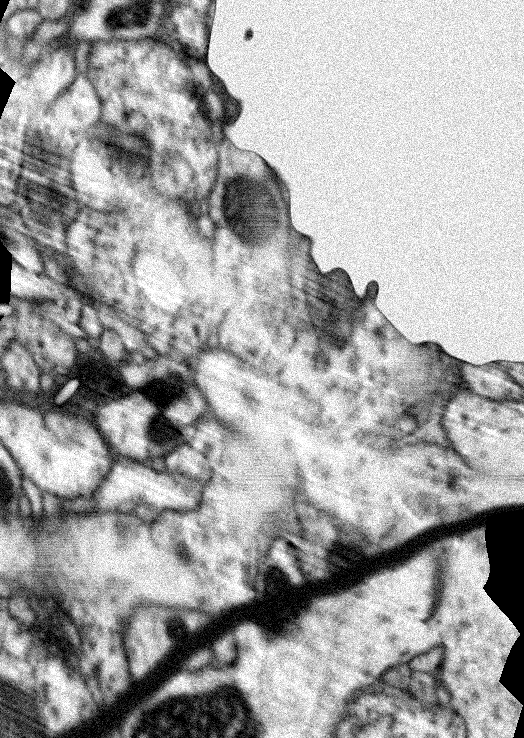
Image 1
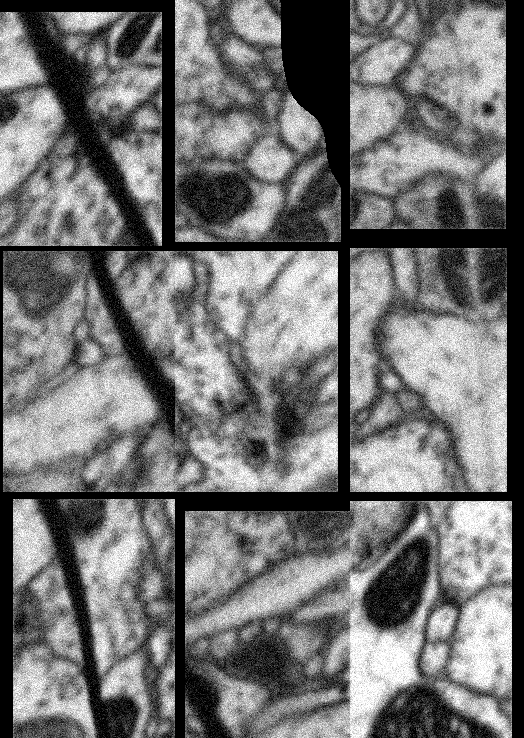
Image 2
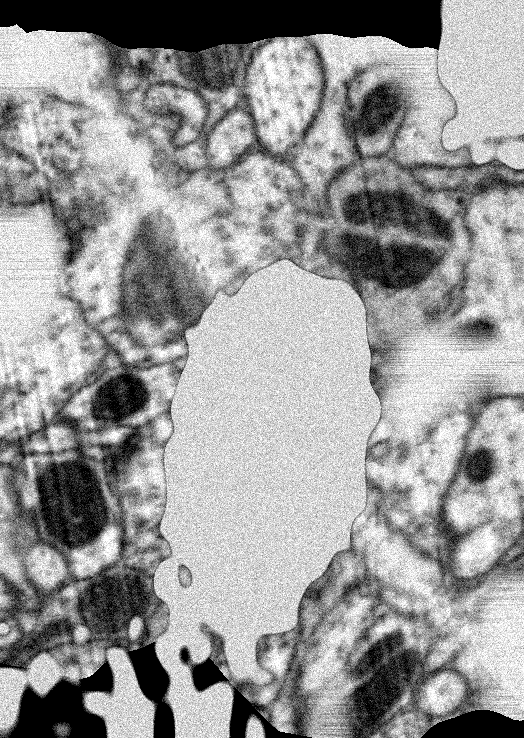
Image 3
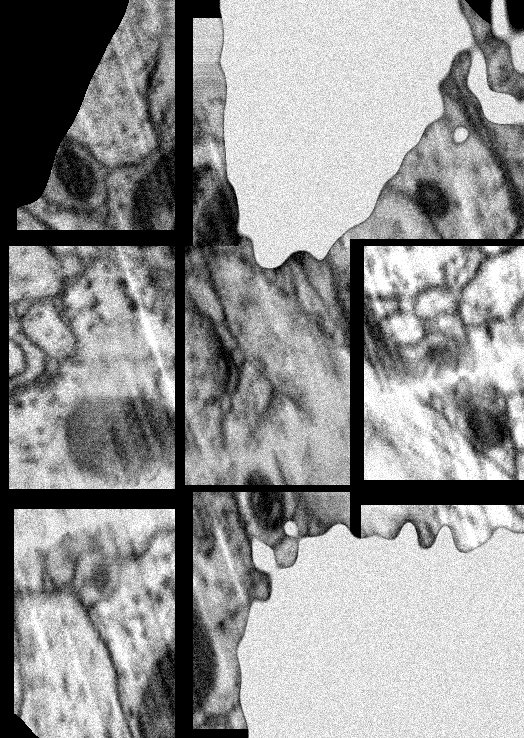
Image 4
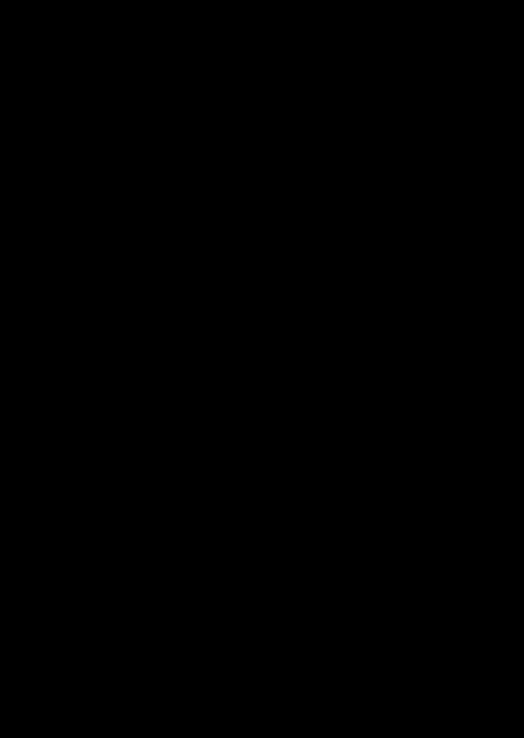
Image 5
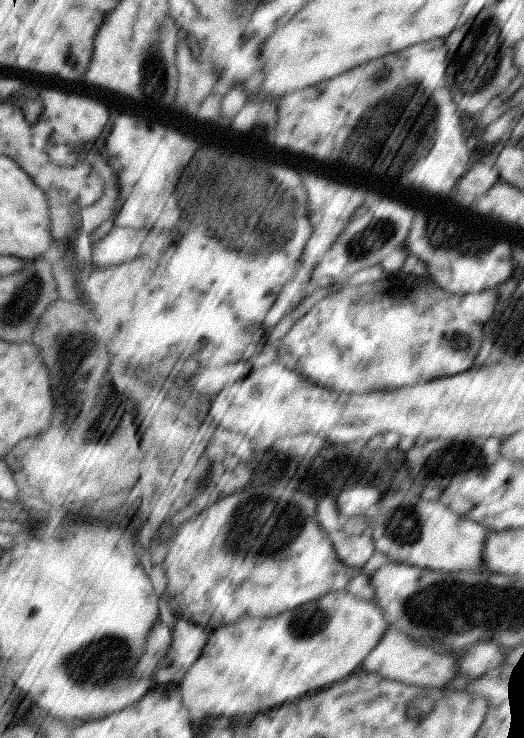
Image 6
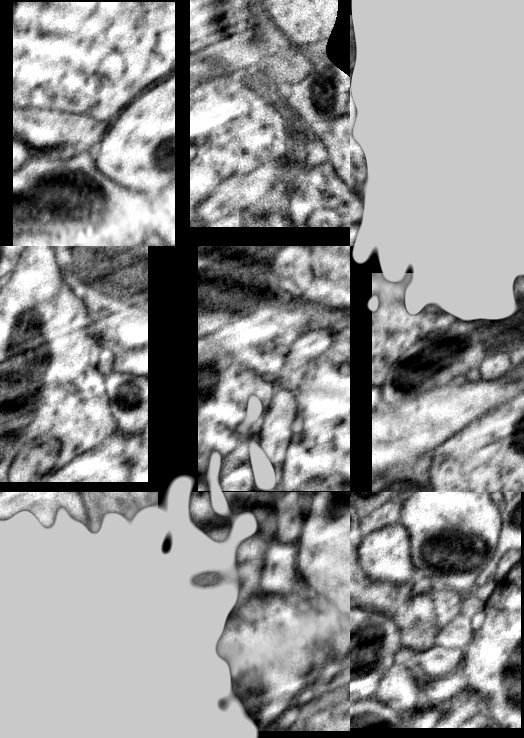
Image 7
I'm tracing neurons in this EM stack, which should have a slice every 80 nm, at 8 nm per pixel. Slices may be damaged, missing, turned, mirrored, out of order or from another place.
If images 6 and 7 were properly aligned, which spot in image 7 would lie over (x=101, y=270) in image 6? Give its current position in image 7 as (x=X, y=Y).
(x=281, y=155)

